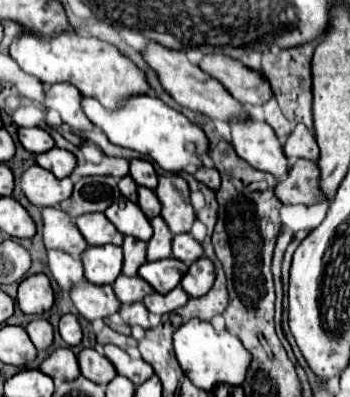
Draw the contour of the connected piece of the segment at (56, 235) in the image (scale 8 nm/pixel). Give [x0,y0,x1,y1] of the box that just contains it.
[42,207,88,257]

